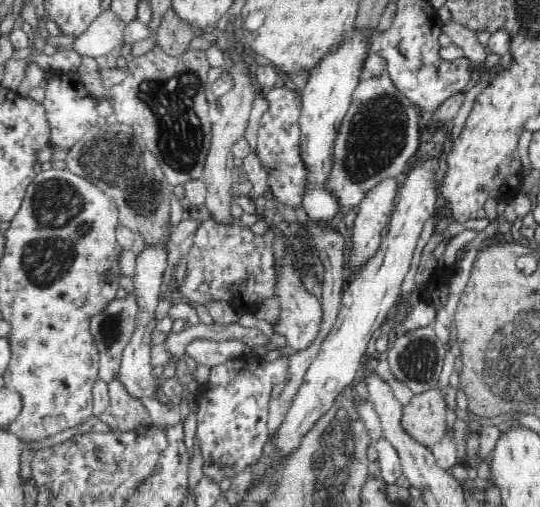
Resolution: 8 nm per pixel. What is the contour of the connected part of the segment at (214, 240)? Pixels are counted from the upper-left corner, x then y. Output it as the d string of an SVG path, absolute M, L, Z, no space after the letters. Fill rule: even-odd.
M231 217L230 223L218 223L213 218L201 221L186 256L181 294L199 306L224 300L237 312L254 315L263 300L276 294L274 236L271 229L264 235L255 234L236 217Z

